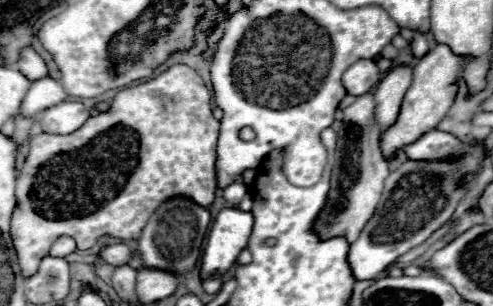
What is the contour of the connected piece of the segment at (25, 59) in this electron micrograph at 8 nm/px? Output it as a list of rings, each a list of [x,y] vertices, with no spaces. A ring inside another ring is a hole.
[[[25,46],[19,54],[19,60],[17,60],[17,68],[29,78],[29,80],[37,80],[37,78],[43,78],[47,76],[47,66],[43,62],[43,58],[31,48],[31,46]]]

